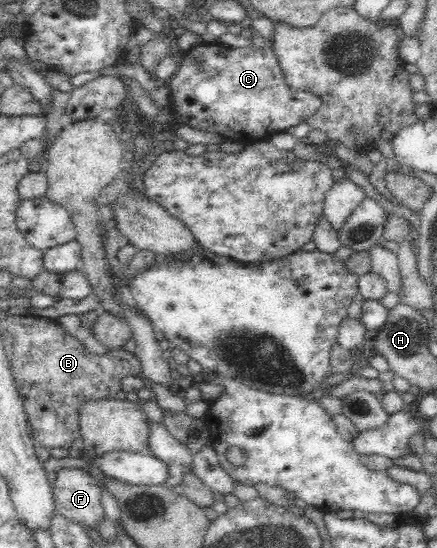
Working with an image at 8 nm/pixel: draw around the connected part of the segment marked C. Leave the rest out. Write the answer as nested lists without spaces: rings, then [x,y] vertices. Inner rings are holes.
[[[207,41],[184,53],[179,70],[165,80],[165,85],[170,90],[169,103],[172,115],[181,125],[217,132],[225,140],[236,141],[244,146],[259,140],[269,141],[270,136],[310,118],[320,107],[320,98],[315,94],[293,91],[287,87],[271,45],[260,50],[254,45],[232,48],[220,42]]]

